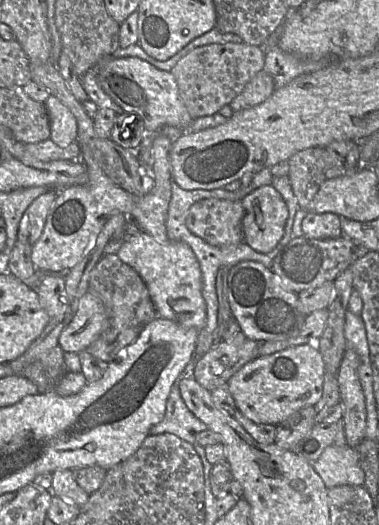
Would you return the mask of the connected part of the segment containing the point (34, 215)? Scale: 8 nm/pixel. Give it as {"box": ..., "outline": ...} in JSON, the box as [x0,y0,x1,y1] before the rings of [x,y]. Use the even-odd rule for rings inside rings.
{"box":[17,189,59,245],"outline":[[[50,189],[36,198],[23,214],[17,232],[17,241],[34,245],[40,238],[51,206],[59,190]]]}

